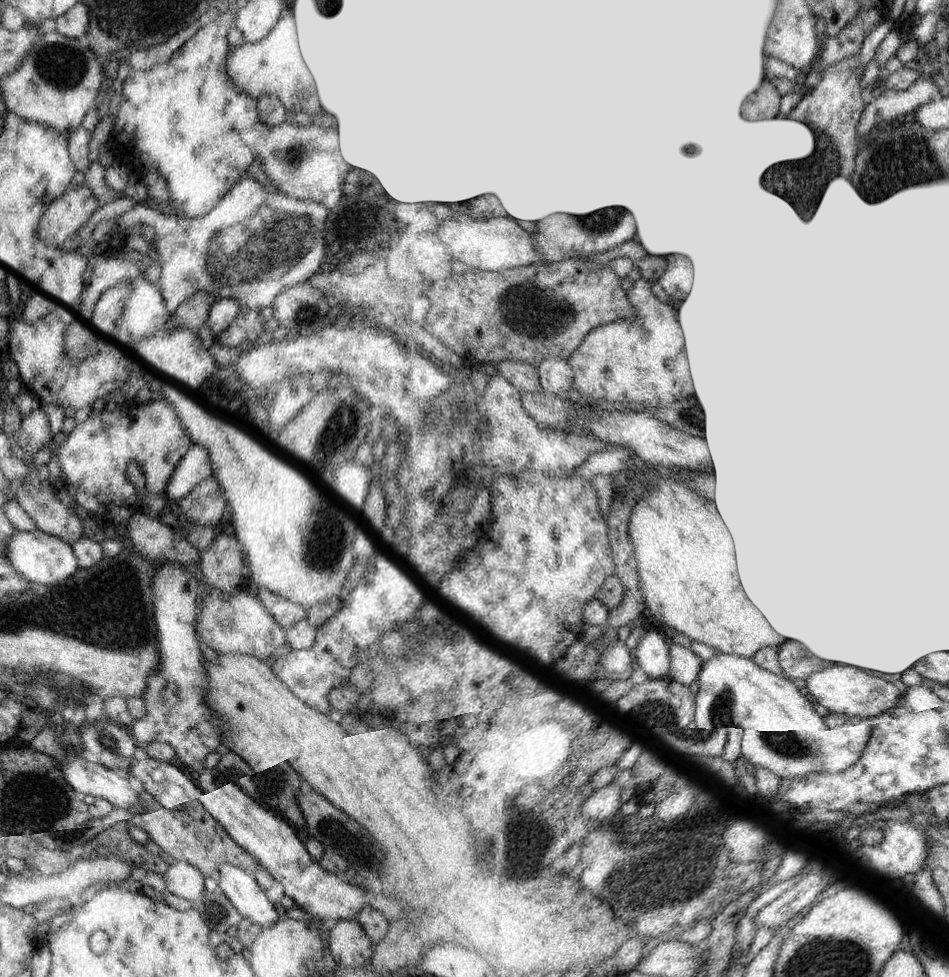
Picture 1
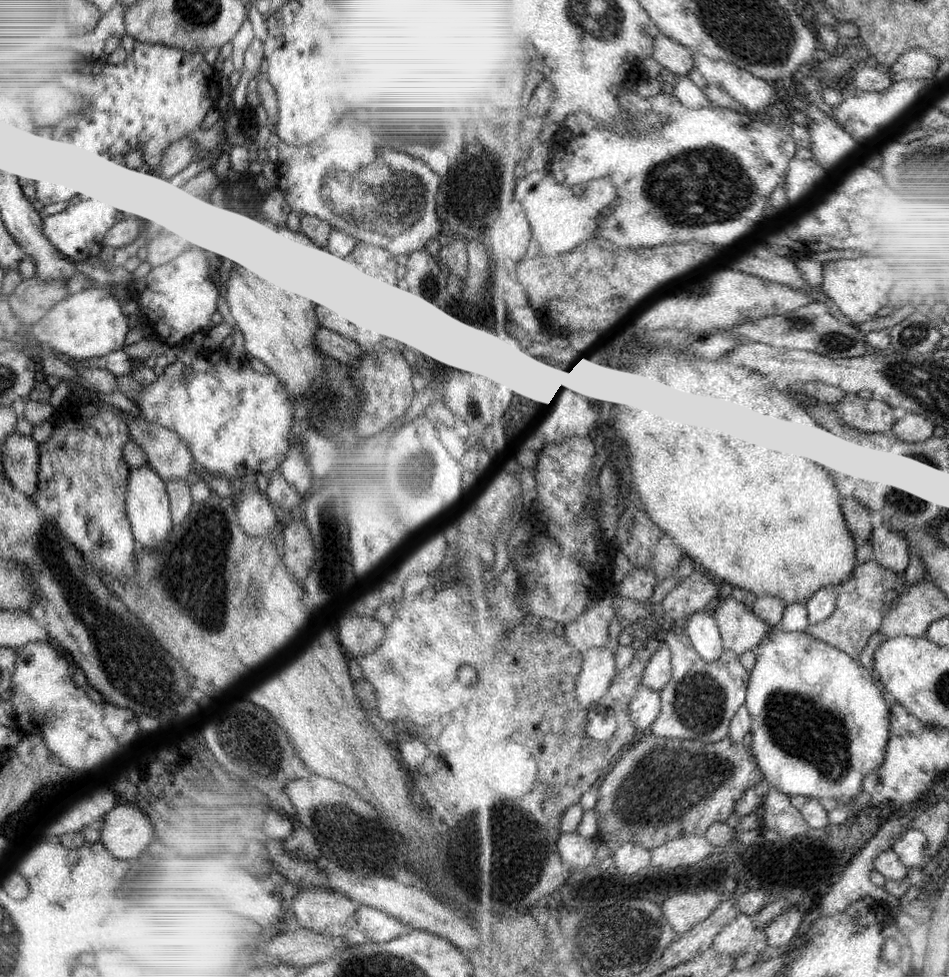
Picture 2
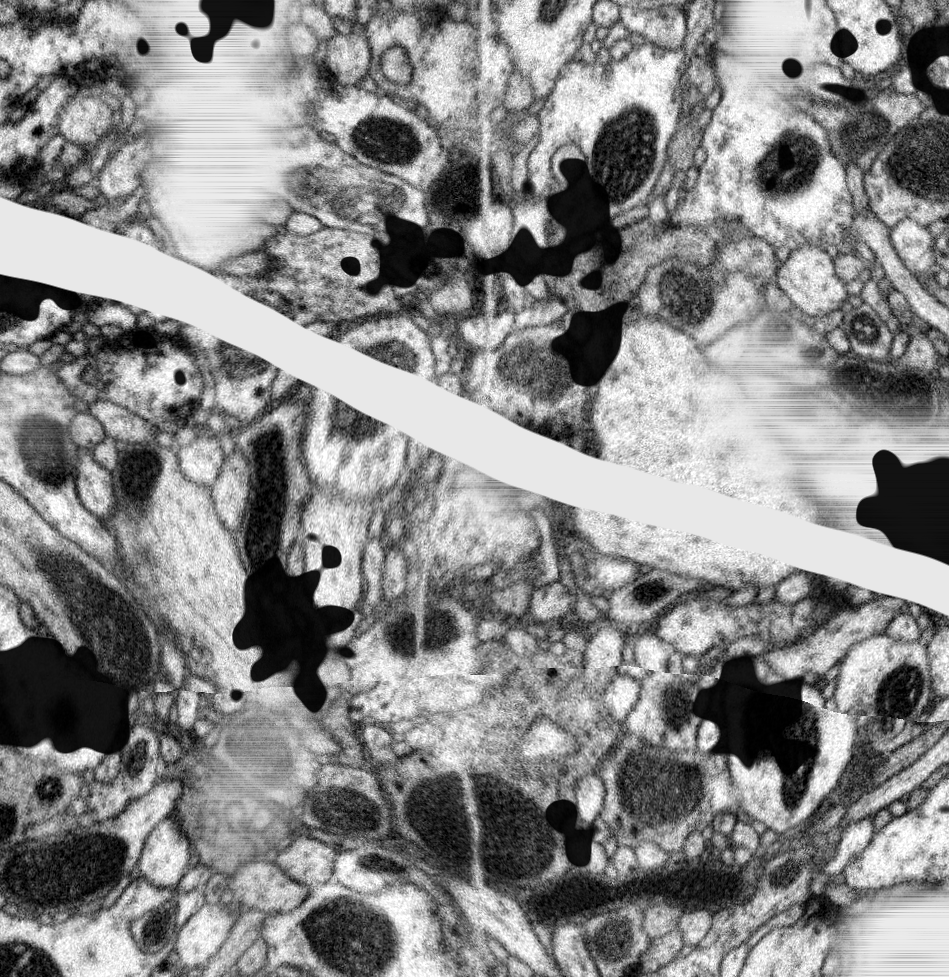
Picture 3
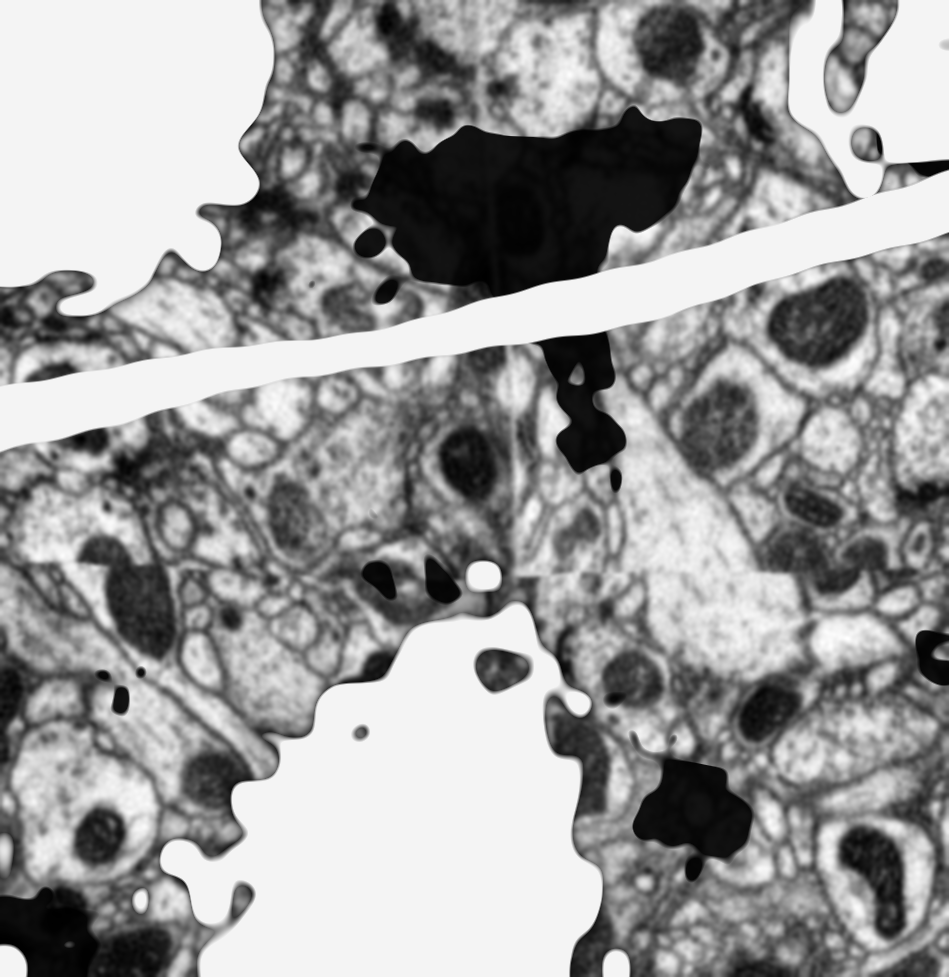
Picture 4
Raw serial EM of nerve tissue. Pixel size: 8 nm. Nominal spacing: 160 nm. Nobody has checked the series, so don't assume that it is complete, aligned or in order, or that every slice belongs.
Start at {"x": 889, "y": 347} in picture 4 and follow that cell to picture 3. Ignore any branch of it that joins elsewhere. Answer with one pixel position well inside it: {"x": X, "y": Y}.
{"x": 869, "y": 228}

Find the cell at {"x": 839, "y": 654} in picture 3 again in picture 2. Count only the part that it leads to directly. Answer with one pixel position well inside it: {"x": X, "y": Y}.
{"x": 918, "y": 607}

